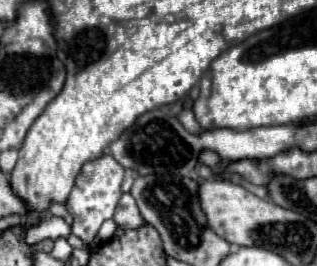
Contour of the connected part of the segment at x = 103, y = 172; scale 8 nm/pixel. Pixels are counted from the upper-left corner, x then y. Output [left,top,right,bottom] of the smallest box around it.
[67,154,123,244]

